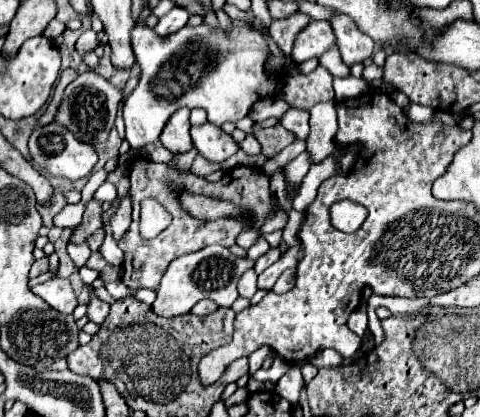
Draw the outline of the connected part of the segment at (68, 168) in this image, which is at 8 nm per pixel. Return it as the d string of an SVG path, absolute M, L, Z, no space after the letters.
M56 122L40 126L40 128L34 128L34 132L30 136L30 142L28 142L28 148L30 148L32 160L44 172L48 172L52 176L66 178L66 180L78 180L78 178L86 176L92 170L92 166L96 164L96 160L98 160L98 154L96 154L96 150L90 144L78 142L70 130L58 126Z

